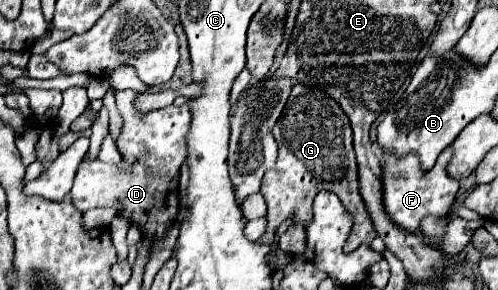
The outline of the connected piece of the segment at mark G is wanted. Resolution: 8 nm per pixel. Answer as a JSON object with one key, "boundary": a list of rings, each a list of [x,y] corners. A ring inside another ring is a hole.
{"boundary":[[[297,83],[289,95],[289,101],[279,121],[273,127],[273,135],[279,145],[279,157],[275,167],[269,169],[263,177],[261,195],[267,201],[267,229],[261,239],[257,239],[257,243],[271,245],[275,241],[277,225],[287,219],[291,219],[293,223],[303,223],[307,227],[313,217],[315,195],[327,189],[341,197],[341,203],[353,217],[353,229],[345,241],[343,253],[351,253],[363,243],[371,245],[377,233],[359,195],[351,125],[343,109],[321,89]]]}

